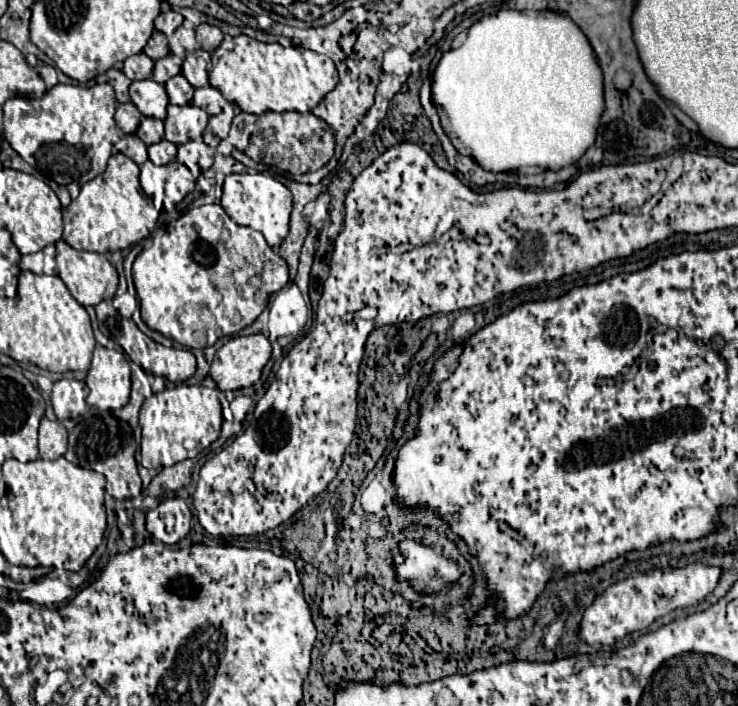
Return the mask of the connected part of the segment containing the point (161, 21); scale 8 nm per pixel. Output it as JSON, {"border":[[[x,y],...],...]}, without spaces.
{"border":[[[170,10],[170,12],[166,12],[166,14],[160,14],[160,16],[154,20],[156,30],[164,32],[166,36],[170,36],[182,22],[184,22],[182,14],[178,14],[178,12],[174,12],[174,10]]]}

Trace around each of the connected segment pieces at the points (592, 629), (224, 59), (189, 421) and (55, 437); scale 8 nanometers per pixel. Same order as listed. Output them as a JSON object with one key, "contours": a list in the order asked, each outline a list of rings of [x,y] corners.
{"contours":[[[[688,564],[684,568],[654,570],[650,574],[636,574],[622,582],[612,584],[604,594],[596,596],[590,608],[586,608],[580,624],[580,638],[588,644],[612,646],[618,638],[634,630],[648,628],[658,616],[664,616],[676,608],[686,608],[698,604],[708,592],[718,584],[720,568]]],[[[226,36],[212,52],[212,64],[210,84],[220,90],[228,102],[238,104],[242,112],[250,114],[262,114],[268,110],[312,112],[338,84],[336,66],[328,56],[306,48],[302,48],[302,52],[294,46],[284,48],[278,42],[258,42],[250,36]]],[[[180,384],[174,388],[166,388],[158,394],[152,394],[142,404],[140,426],[142,426],[140,464],[144,468],[160,470],[162,466],[174,466],[176,462],[194,458],[220,436],[222,406],[218,400],[218,390],[206,386]]],[[[42,418],[38,430],[38,448],[42,460],[56,460],[66,452],[68,446],[68,432],[58,420],[51,421]]]]}

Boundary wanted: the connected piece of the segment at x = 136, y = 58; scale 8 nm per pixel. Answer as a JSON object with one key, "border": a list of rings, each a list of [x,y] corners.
{"border":[[[140,52],[140,54],[134,54],[124,60],[122,72],[130,80],[144,80],[144,78],[152,76],[152,68],[154,68],[154,60],[148,58],[144,52]]]}

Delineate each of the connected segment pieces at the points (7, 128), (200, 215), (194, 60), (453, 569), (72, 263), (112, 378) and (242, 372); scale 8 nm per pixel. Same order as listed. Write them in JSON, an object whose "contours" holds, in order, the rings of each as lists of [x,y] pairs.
{"contours":[[[[56,84],[42,98],[10,98],[3,108],[4,139],[44,178],[56,184],[84,184],[106,170],[120,130],[114,122],[116,98],[108,84],[90,88]]],[[[210,204],[192,208],[182,218],[156,230],[152,246],[136,256],[132,276],[142,320],[148,328],[162,332],[166,338],[172,338],[186,348],[206,348],[218,338],[238,334],[242,328],[250,326],[268,306],[270,296],[288,284],[288,266],[272,252],[260,232],[238,226],[220,204]]],[[[200,48],[200,50],[196,50],[184,58],[182,76],[194,88],[202,88],[208,84],[208,68],[210,68],[210,54]]],[[[416,540],[400,542],[400,552],[406,556],[406,560],[396,568],[396,576],[408,578],[422,590],[442,588],[444,582],[458,580],[460,576],[456,564],[448,562],[440,552],[422,546]]],[[[64,240],[56,242],[56,264],[58,264],[58,276],[68,286],[70,294],[82,304],[82,306],[96,306],[106,298],[112,298],[118,288],[118,274],[116,268],[106,260],[104,254],[98,252],[80,252],[68,246]]],[[[96,346],[86,376],[90,394],[86,402],[98,410],[118,410],[130,398],[130,366],[122,352]]],[[[234,336],[214,356],[210,376],[220,390],[242,390],[254,386],[270,360],[272,346],[266,336]]]]}

